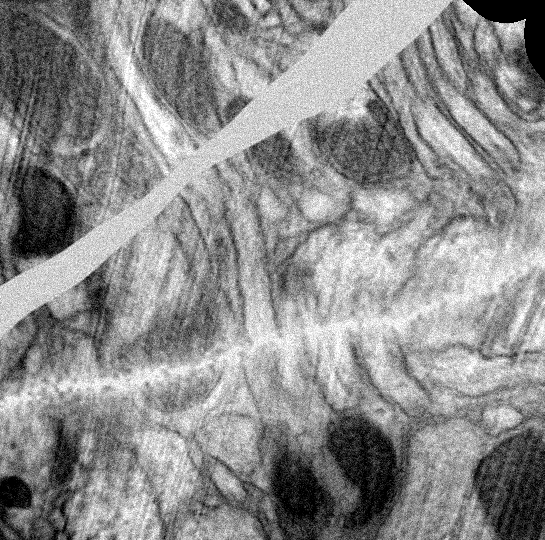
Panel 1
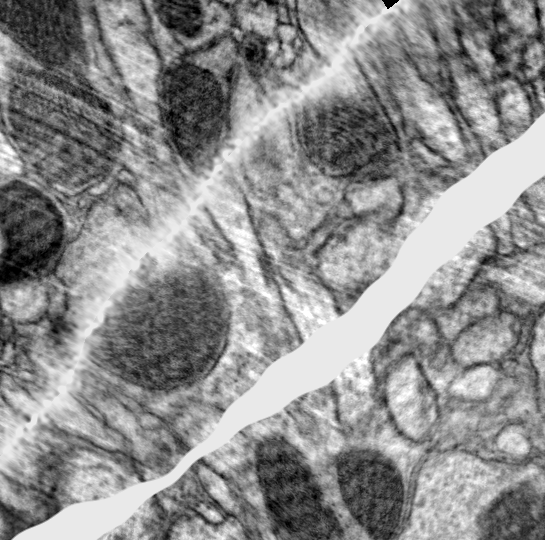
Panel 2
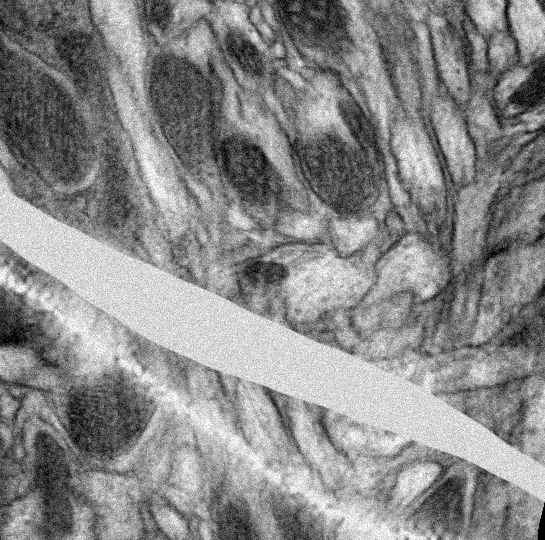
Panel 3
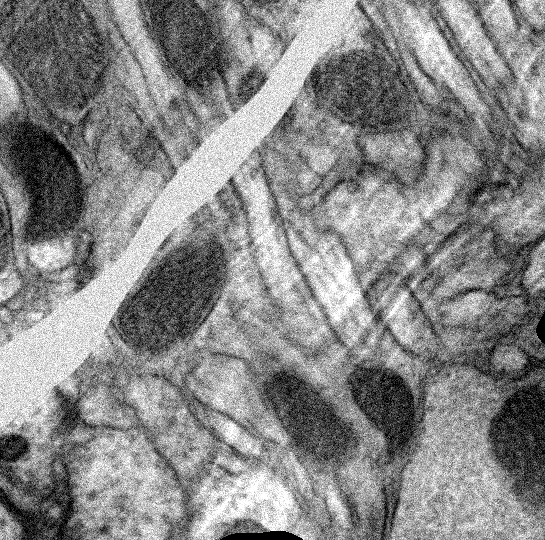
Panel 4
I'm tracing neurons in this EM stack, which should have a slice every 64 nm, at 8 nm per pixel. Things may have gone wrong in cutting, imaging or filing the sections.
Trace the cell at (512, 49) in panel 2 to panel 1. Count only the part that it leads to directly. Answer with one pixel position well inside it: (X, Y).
(466, 38)

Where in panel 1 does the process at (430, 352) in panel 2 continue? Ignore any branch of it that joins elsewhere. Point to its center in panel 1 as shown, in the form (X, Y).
(463, 371)

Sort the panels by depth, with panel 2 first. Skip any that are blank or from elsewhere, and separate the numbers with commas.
2, 4, 1, 3

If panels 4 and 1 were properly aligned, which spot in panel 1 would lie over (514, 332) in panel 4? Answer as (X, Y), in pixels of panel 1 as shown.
(506, 391)

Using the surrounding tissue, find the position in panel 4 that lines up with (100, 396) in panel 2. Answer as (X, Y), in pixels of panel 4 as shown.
(123, 374)

